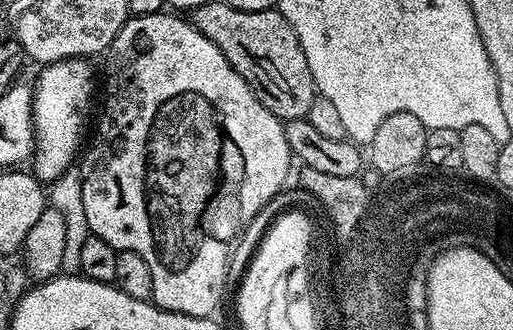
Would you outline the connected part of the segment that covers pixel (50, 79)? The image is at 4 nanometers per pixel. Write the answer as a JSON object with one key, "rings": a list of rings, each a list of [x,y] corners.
{"rings":[[[73,57],[69,61],[56,61],[54,65],[44,66],[37,77],[37,85],[33,89],[35,148],[31,172],[42,183],[59,179],[82,152],[81,136],[85,133],[85,120],[89,117],[89,104],[93,101],[93,69],[89,65],[92,64],[88,60]]]}

